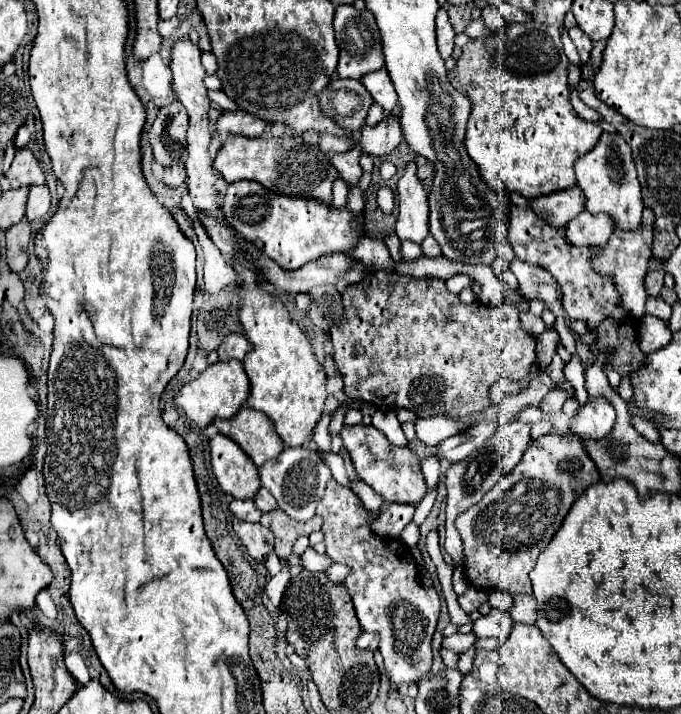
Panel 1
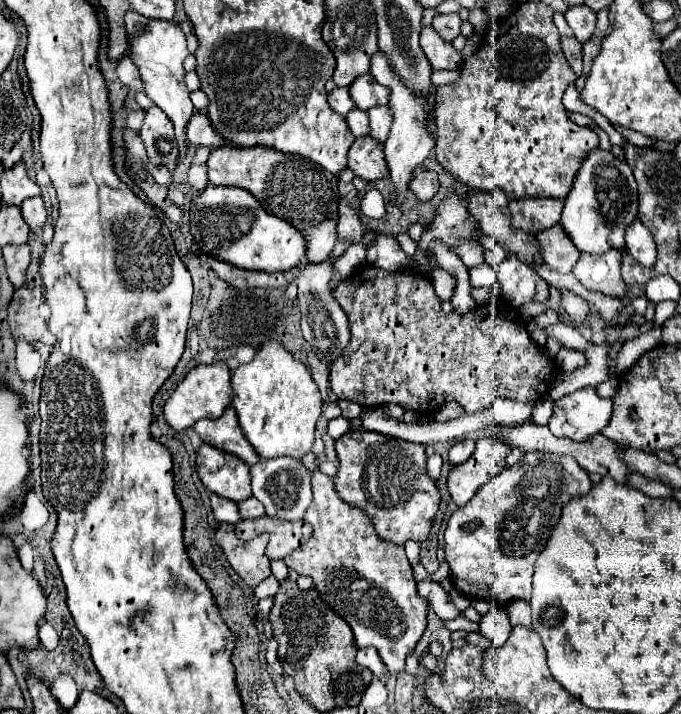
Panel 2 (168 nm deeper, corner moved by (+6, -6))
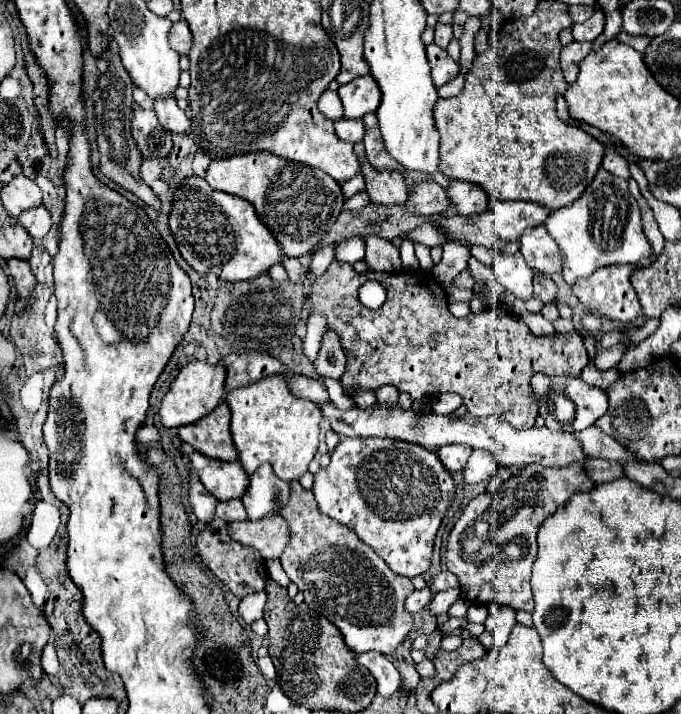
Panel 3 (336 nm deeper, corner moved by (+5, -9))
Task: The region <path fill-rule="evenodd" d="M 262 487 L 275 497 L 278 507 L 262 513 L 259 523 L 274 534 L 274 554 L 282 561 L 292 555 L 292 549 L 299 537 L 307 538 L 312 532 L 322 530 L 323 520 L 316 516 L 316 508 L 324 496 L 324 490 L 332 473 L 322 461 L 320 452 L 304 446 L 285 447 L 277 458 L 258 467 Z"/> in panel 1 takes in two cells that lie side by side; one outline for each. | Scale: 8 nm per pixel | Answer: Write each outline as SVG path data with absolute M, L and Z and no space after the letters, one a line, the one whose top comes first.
M304 446L285 447L277 458L258 467L262 487L275 497L278 507L293 520L309 520L316 515L316 508L324 496L324 490L332 478L332 473L322 461L320 452Z
M277 507L262 513L259 523L274 534L274 554L284 561L292 555L294 543L299 537L307 538L312 532L322 530L323 520L316 515L305 522L293 520Z

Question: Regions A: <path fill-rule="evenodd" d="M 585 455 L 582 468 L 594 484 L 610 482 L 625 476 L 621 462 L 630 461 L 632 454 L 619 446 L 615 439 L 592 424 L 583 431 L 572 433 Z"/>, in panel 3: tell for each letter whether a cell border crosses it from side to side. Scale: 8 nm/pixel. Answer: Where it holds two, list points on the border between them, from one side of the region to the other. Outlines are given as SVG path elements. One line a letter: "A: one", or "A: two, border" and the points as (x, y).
A: two, border (585, 458), (591, 456), (613, 459), (620, 462)

